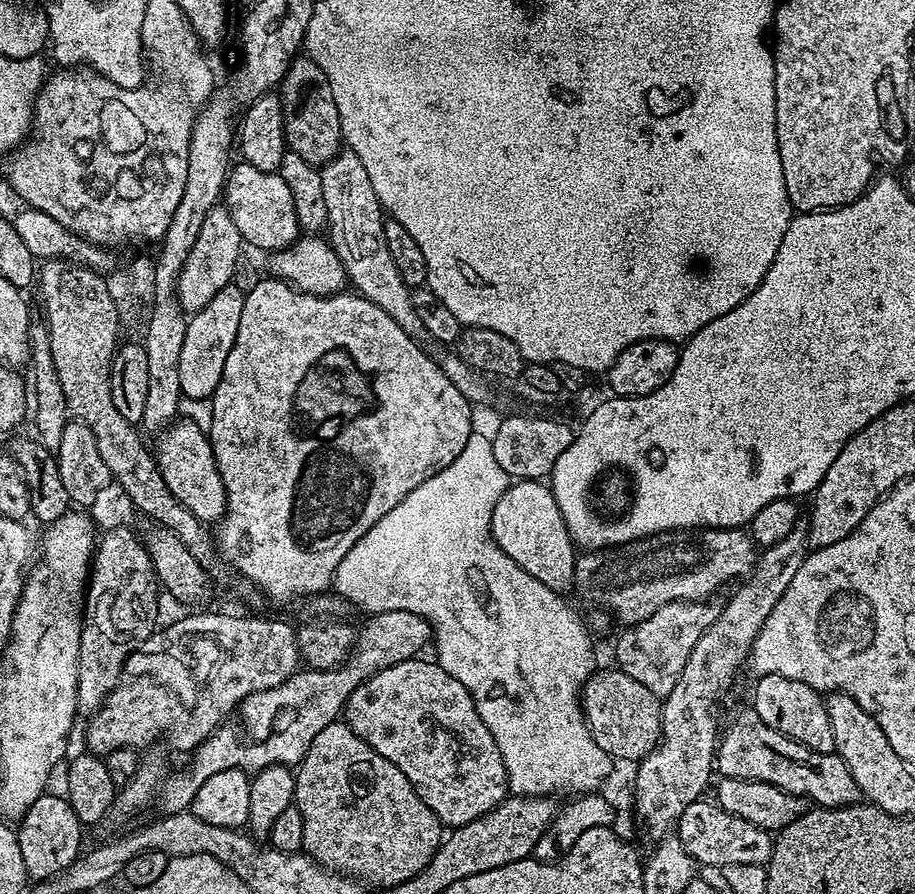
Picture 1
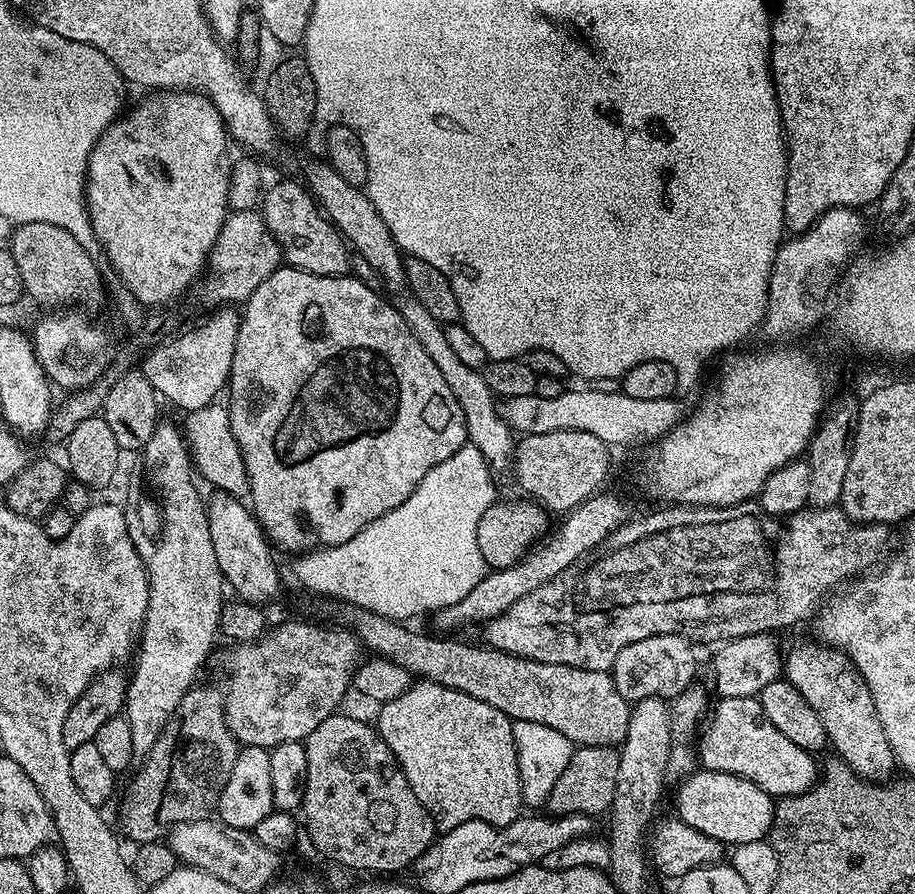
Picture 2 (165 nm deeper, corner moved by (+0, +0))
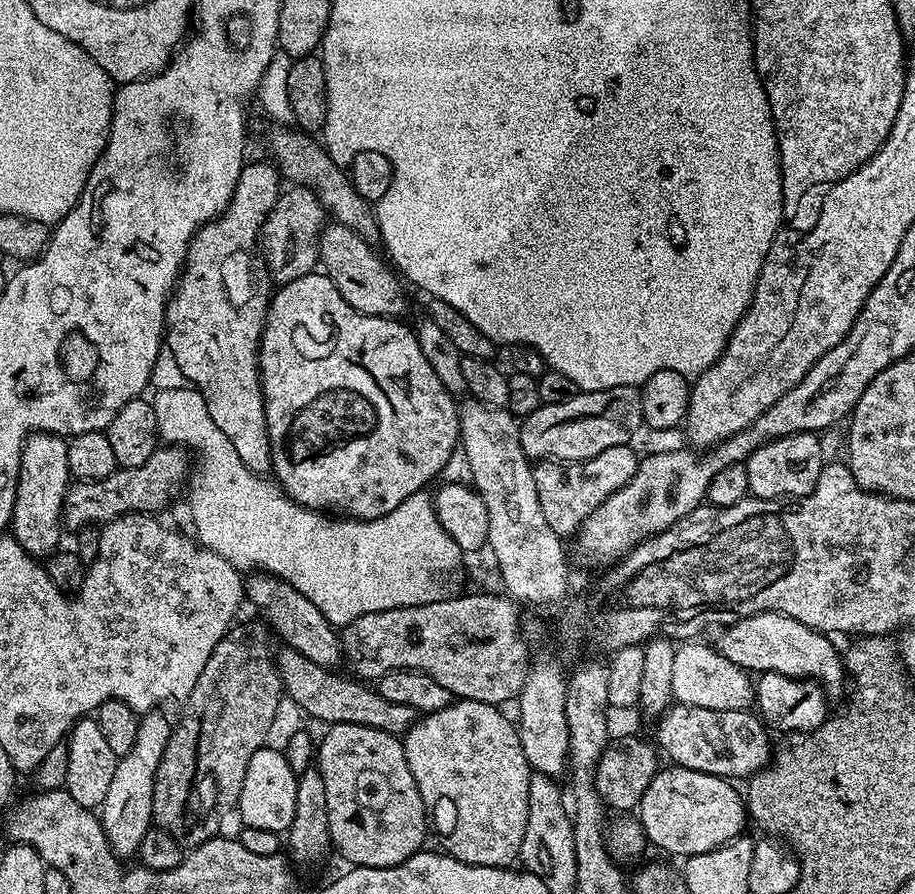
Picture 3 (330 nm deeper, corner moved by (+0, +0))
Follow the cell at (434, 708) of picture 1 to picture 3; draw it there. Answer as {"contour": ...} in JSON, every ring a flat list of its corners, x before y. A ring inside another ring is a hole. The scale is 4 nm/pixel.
{"contour":[[456,698,442,710,421,715,416,723,408,727,407,732,402,737,404,753,406,754,406,766,410,766,410,774,414,774,414,782,418,786,418,794,422,794,422,802,424,803,424,809,428,811,431,831,434,836,436,832,437,838,440,839,441,845,439,844,439,847,447,855,454,857,455,860,462,861,463,864,490,866,491,868,506,868,515,865,520,855,522,834,526,834,526,830,530,826,527,822,527,791,530,790,533,773,528,767,528,759,522,750,522,742,520,741,517,725,513,721,511,724,500,712,503,711,494,704]]}

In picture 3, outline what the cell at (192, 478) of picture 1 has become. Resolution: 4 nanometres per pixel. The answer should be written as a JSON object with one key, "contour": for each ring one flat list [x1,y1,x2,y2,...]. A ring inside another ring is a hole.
{"contour":[[252,574,246,580,246,600,261,612,259,615,266,621,269,629,277,637,280,635,287,647,298,650,298,654,310,658,310,662,318,662,318,666,323,668,336,670,341,667,342,636,337,625,330,623,322,610,318,610,318,606,310,602,310,598,298,594,294,586,279,580,277,576]]}

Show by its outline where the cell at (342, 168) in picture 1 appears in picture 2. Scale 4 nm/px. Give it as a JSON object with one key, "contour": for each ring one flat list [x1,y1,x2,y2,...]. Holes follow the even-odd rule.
{"contour":[[405,295,405,300,397,299,395,301,396,309,402,314,406,326,410,326,410,334,418,338,422,350,430,354,434,366,438,366,438,371,442,374,446,386,450,386,450,394,458,398,458,406,462,406,462,414,466,422,468,431,468,440,488,460,488,466,493,473,509,471,510,461,514,456,514,432,508,428,506,422,500,417,497,397,492,395,490,386,486,386,483,371,466,366,454,355,454,349,450,347,444,328,430,316,429,311,422,306,422,303,415,300,411,295]]}

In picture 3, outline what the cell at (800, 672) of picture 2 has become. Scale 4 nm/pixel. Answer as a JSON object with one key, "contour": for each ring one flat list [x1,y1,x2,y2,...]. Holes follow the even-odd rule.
{"contour":[[759,612,753,616,741,616,735,622,721,627,714,641,717,652,730,662,747,670,752,674,777,672,783,676,793,676,795,680,814,680,829,697,835,698,840,691,846,688,846,673,844,671,844,657,841,649,831,644,829,637,822,632,815,632,810,626,798,622,781,612]]}

